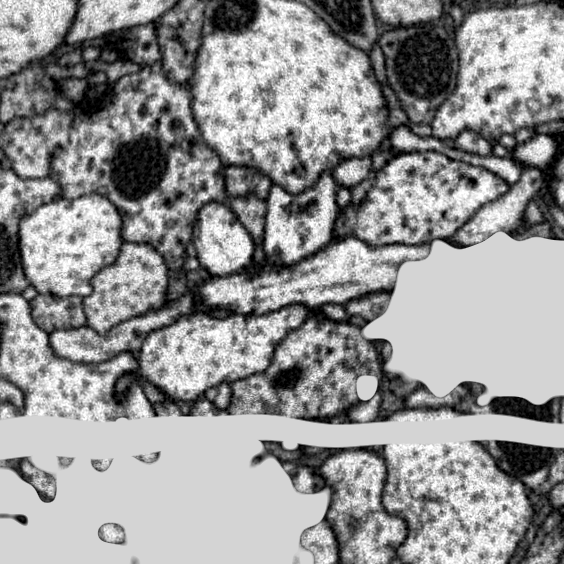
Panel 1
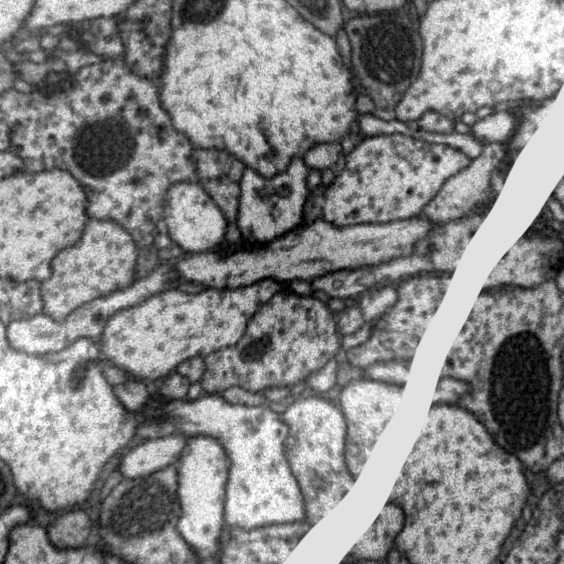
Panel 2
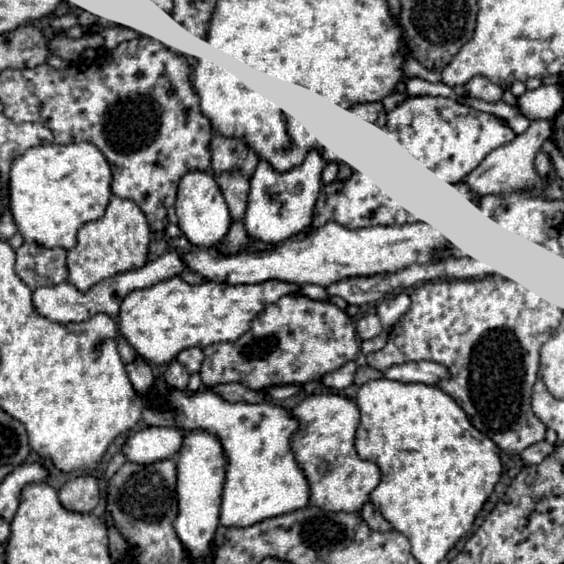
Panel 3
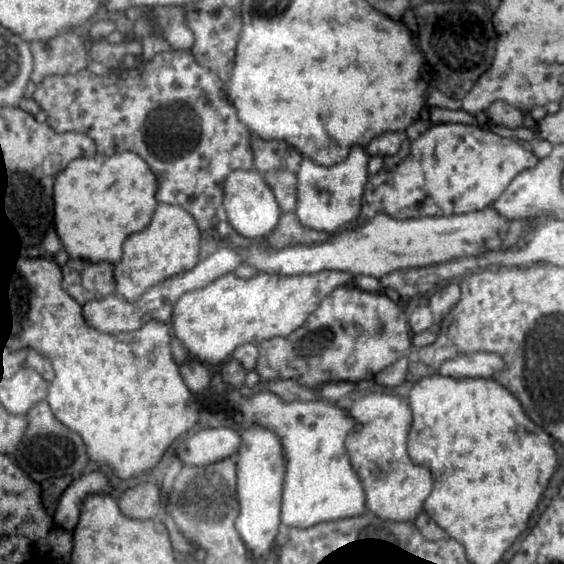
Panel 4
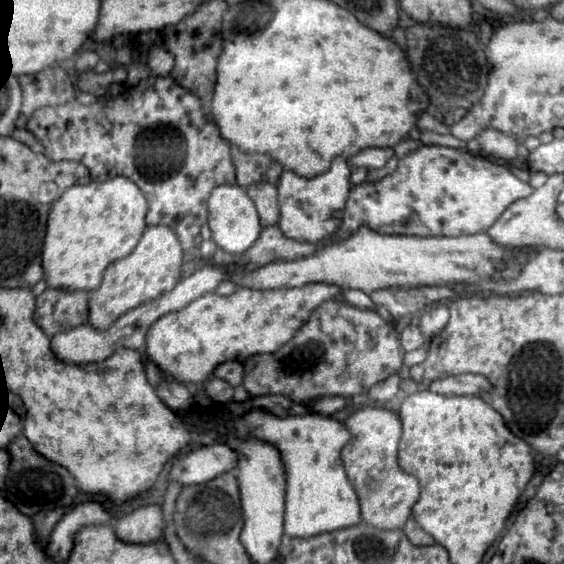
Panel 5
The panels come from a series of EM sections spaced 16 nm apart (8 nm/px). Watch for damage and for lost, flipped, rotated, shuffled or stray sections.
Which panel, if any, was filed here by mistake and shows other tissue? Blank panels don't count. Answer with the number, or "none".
none

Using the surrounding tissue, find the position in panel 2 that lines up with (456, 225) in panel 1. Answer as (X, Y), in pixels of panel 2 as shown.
(422, 201)

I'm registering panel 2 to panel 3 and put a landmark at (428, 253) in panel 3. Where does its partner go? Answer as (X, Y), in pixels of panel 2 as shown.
(412, 248)

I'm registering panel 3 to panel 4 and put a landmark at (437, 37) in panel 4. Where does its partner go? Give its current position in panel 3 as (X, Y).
(419, 10)

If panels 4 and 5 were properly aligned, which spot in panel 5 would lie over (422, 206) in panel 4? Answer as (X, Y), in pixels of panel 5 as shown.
(408, 223)

